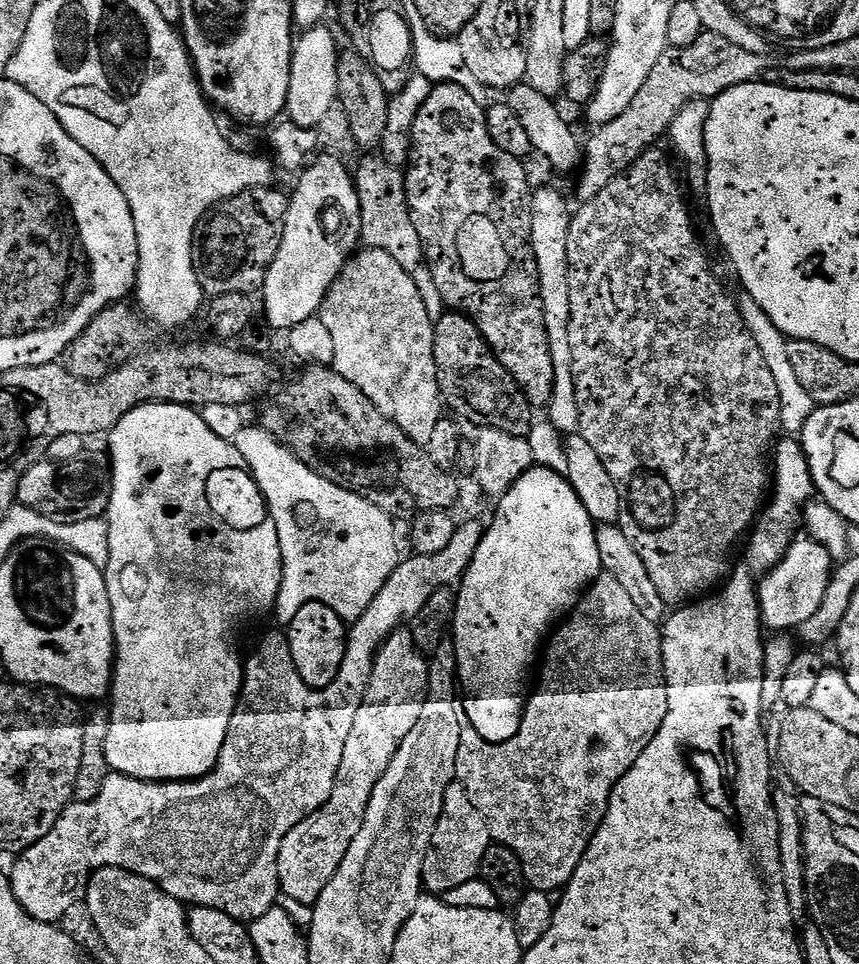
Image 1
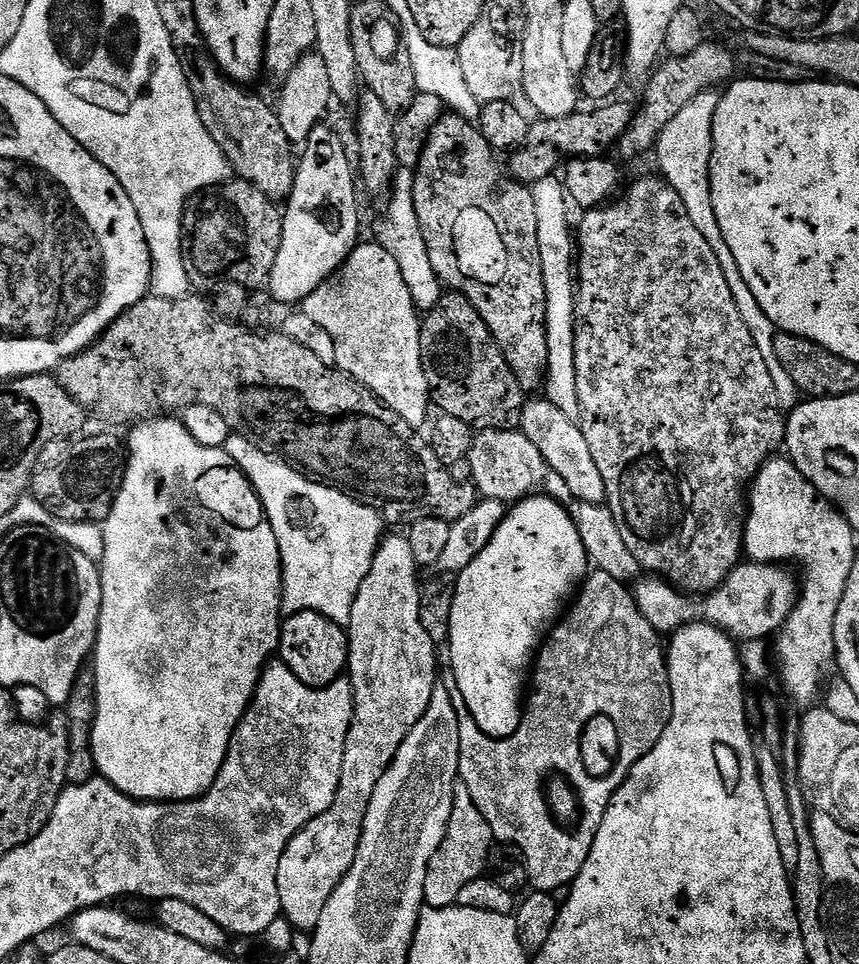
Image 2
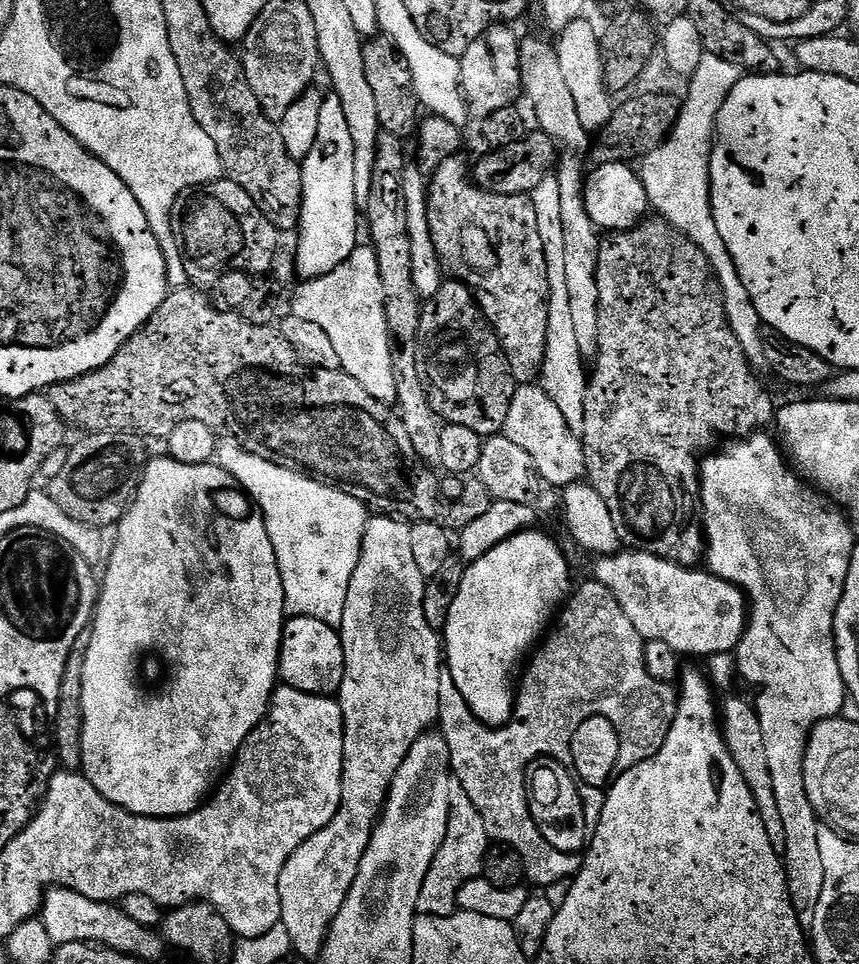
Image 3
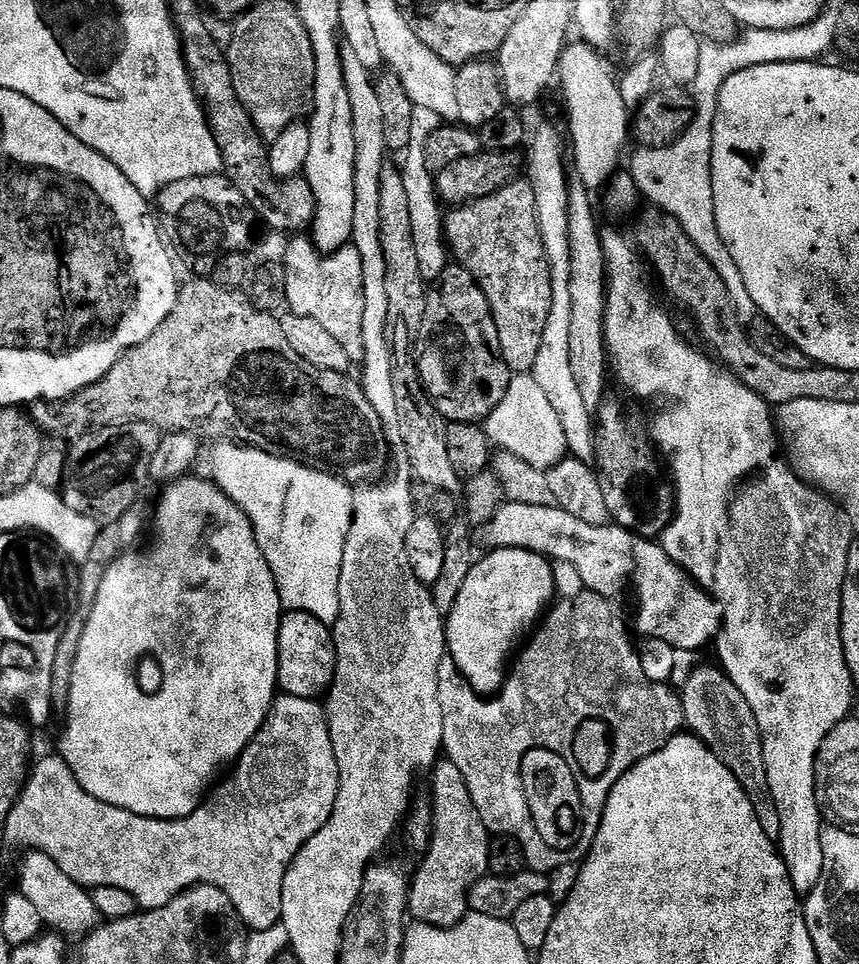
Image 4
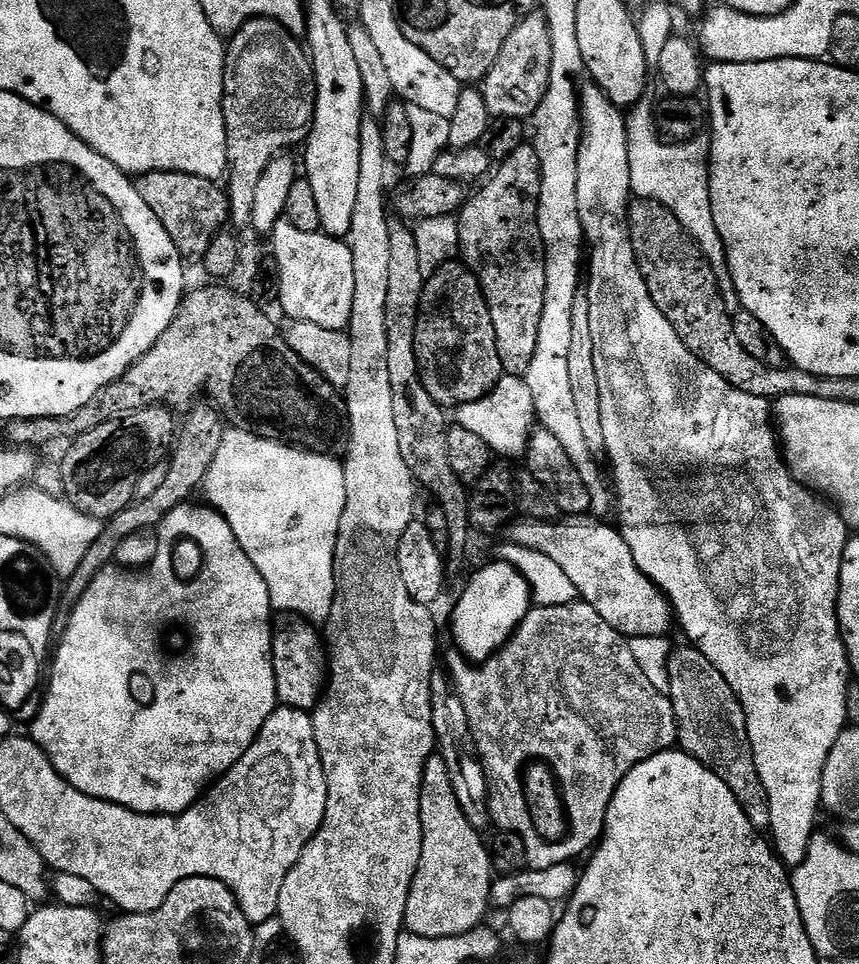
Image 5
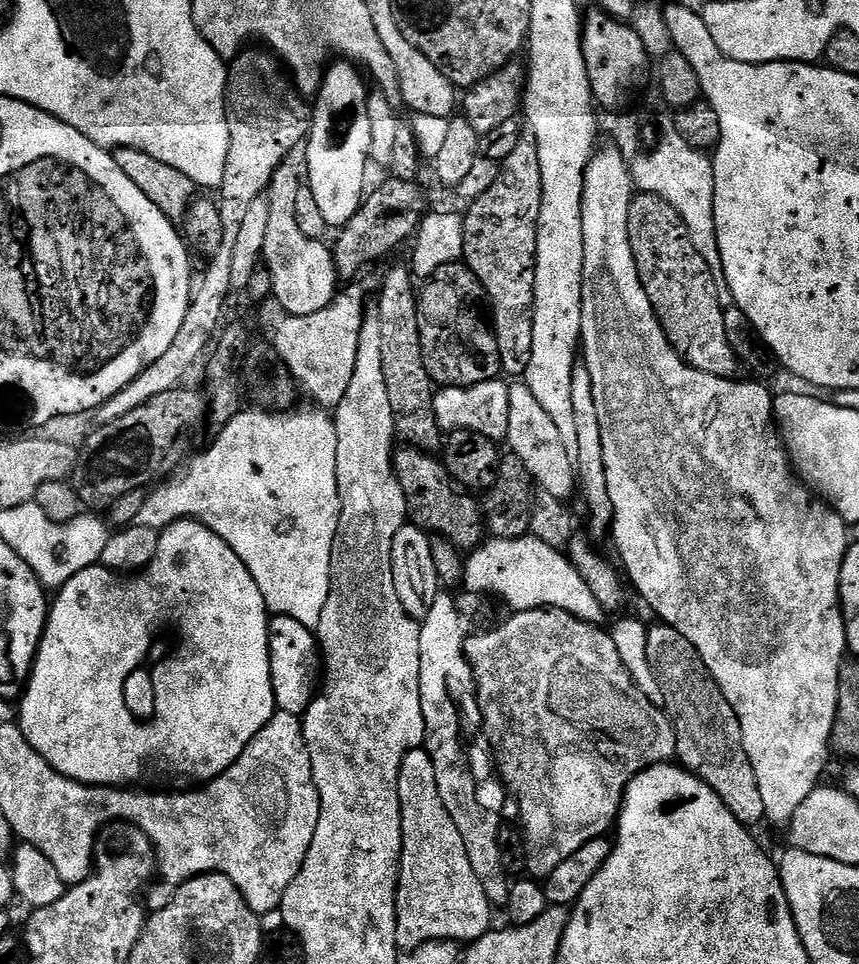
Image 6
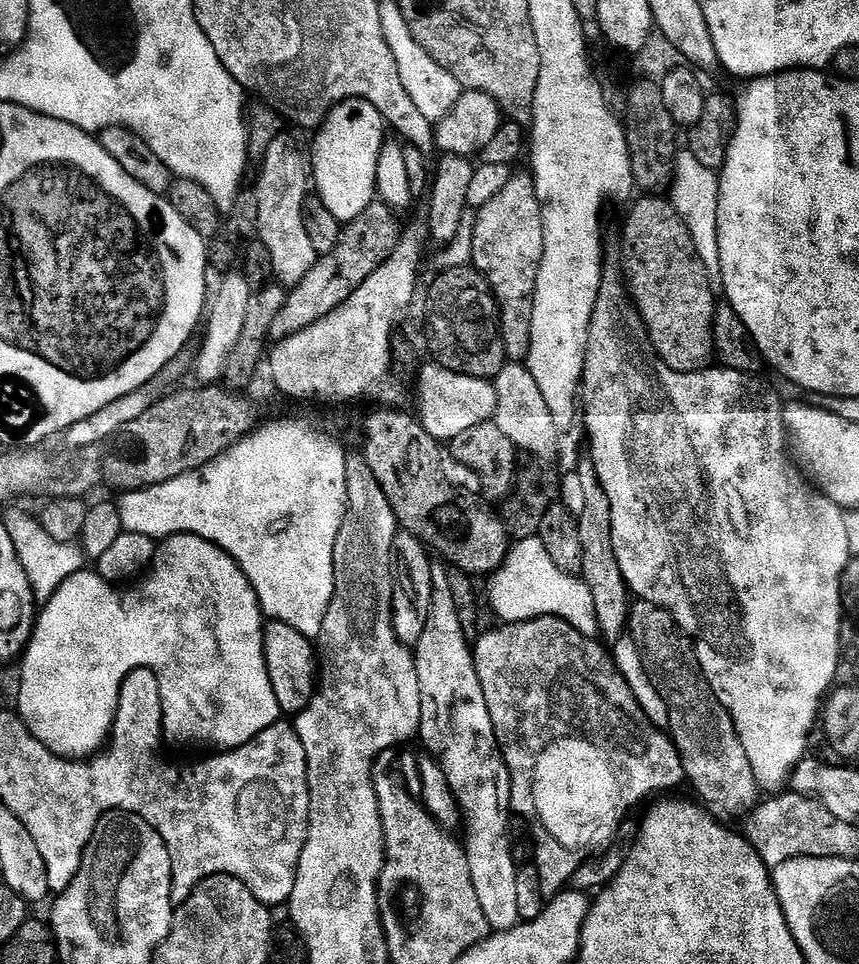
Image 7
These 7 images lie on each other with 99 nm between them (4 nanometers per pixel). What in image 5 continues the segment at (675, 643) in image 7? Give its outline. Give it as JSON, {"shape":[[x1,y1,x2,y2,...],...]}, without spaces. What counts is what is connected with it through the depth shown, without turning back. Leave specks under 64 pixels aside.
{"shape":[[691,646,677,647,668,660,669,690,666,693,672,701,674,718,676,719,676,739,679,747,686,754,690,754,698,762,702,762,738,798,742,810,746,810,746,818,758,830,770,829,770,798,766,798,766,786,762,786,762,778,758,778,758,766,754,766,754,750,750,750,750,734,746,730,746,714,734,694,730,690,730,682,714,670,714,666,703,656,698,649]]}

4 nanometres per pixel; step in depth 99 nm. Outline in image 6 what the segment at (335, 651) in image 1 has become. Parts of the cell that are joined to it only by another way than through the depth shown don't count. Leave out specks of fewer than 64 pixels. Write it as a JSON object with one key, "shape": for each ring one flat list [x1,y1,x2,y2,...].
{"shape":[[273,615,268,622,270,678,279,711,303,717,316,697,322,680,322,653,313,629,302,626,294,618]]}

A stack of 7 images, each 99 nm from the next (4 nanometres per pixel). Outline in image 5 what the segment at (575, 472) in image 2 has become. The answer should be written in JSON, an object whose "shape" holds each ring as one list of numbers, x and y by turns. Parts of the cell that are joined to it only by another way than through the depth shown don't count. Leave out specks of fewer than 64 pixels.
{"shape":[[503,376,490,394,478,398,478,402,470,402,455,409,454,420,459,427,478,434,478,438,482,438,482,442,486,442,486,446,490,446,497,457,523,457,528,451,528,442,532,439,538,420,534,394,530,394,530,386,523,378]]}

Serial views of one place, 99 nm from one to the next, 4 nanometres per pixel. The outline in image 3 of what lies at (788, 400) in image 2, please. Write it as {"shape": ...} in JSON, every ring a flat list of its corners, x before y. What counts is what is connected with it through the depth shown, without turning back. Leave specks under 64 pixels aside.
{"shape":[[706,54,702,62,698,62,698,70,694,70,687,81,688,97,683,97,680,117,674,130,664,143,657,146,649,156,643,157,638,171,641,182,646,186,649,205,655,211,657,208,660,211,657,213,669,224,689,236,711,261,717,283,724,295,728,321,737,336,744,340,762,328,762,321,734,266,734,258,730,258,730,250,726,250,726,242,722,242,722,234,718,234,710,198,710,158,716,134,716,119,722,110,722,102,726,102,730,90,734,90,741,78,741,69,735,64]]}

